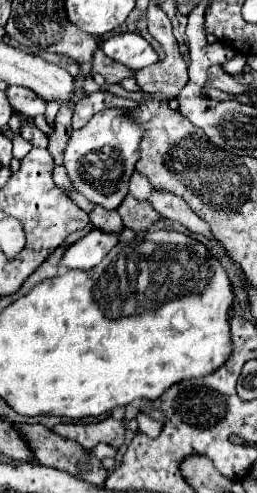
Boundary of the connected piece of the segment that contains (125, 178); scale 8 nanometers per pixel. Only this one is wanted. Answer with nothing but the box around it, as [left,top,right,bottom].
[63,107,145,209]

